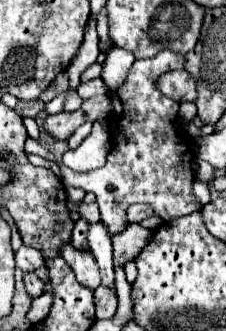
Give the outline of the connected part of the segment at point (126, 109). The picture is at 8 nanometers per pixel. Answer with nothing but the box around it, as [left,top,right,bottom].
[60,51,200,233]

